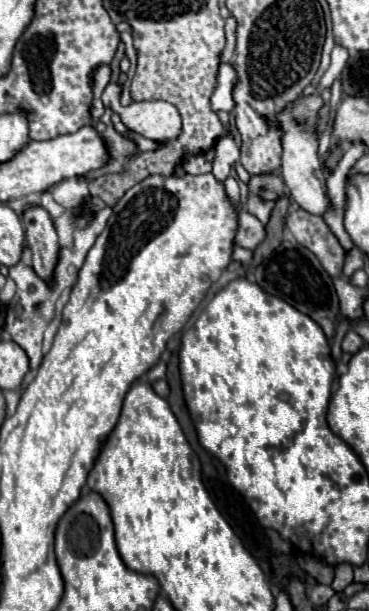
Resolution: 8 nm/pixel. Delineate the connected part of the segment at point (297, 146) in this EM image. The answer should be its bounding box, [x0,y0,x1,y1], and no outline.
[278,96,330,216]

